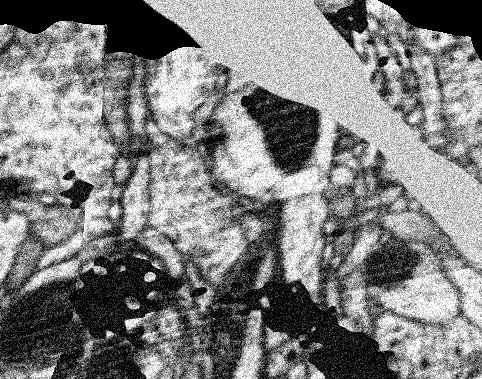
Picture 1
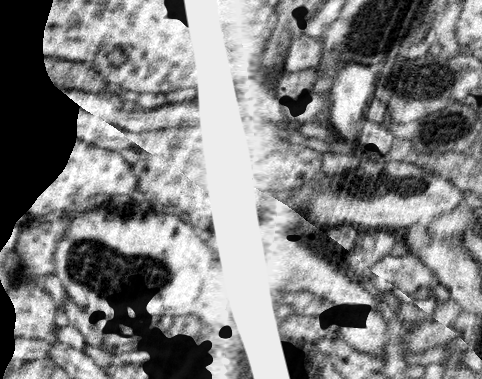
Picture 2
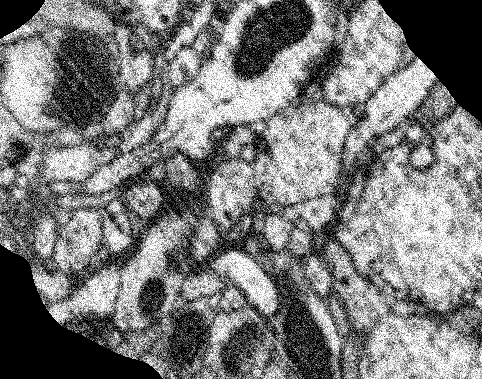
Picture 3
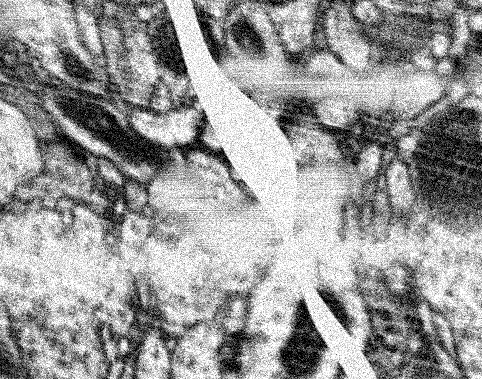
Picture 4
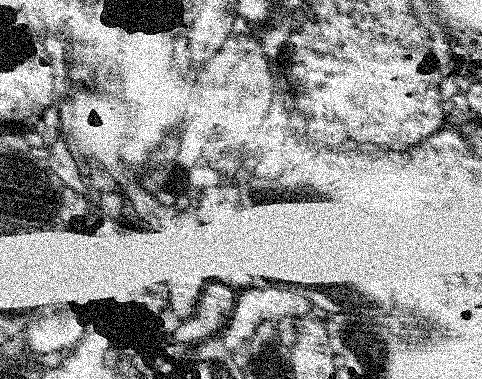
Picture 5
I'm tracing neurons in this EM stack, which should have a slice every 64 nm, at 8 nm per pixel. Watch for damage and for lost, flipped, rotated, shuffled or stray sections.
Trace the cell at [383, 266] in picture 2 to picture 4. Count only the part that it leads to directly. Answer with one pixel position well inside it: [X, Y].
[342, 30]

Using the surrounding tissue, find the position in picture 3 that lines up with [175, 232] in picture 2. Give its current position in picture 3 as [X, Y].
[272, 104]

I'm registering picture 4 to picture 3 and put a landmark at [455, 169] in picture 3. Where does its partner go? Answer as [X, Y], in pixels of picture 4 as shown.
[78, 340]

